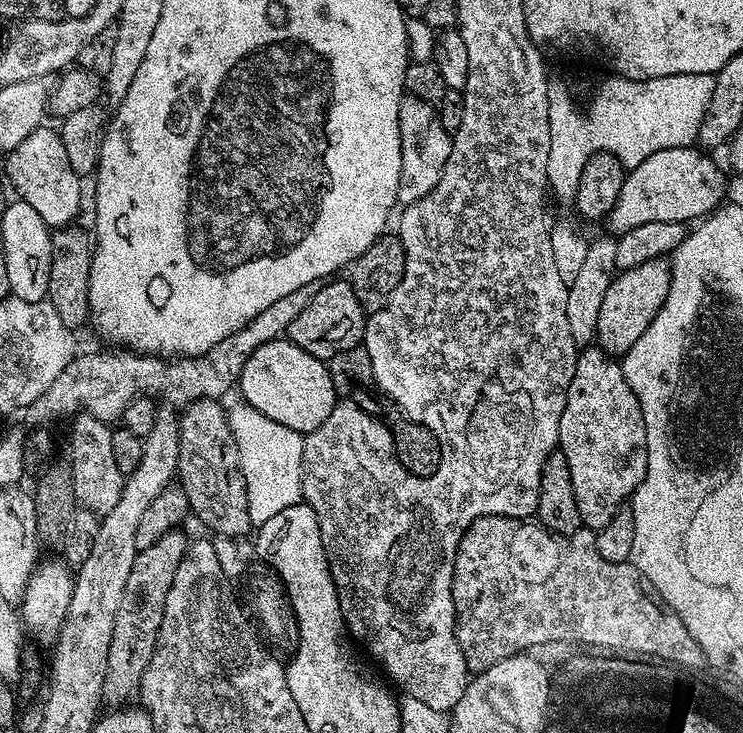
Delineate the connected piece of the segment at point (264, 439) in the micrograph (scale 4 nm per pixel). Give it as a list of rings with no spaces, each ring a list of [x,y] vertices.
[[[237,402],[233,408],[229,407],[227,414],[228,425],[238,446],[238,458],[246,482],[246,494],[254,501],[259,519],[269,520],[274,518],[274,514],[286,510],[286,506],[301,503],[304,436],[290,430],[288,426],[282,426],[282,422],[274,422],[274,418],[266,418],[266,414],[254,410],[254,406],[243,402]]]

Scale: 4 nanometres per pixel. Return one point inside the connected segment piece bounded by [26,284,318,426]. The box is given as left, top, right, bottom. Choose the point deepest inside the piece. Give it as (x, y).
(101, 384)

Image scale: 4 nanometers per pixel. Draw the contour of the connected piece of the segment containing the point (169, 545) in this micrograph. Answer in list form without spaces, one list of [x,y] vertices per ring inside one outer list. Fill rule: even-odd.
[[[177,530],[162,534],[154,546],[139,549],[134,558],[134,570],[126,578],[126,590],[118,606],[118,618],[114,618],[114,634],[110,642],[110,654],[106,658],[106,678],[102,682],[102,701],[109,709],[115,710],[127,705],[128,700],[140,691],[142,674],[150,666],[150,658],[156,649],[158,634],[162,626],[162,610],[166,610],[166,594],[178,574],[178,566],[188,553],[189,537]]]

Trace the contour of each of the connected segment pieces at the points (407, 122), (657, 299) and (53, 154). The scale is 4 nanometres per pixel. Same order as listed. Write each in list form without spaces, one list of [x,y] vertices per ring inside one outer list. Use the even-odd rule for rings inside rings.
[[[415,98],[401,100],[400,126],[402,170],[396,198],[401,205],[407,206],[426,198],[434,186],[438,186],[438,178],[442,178],[442,170],[450,158],[452,136],[440,125],[437,109]],[[408,127],[412,127],[412,132]]]
[[[664,258],[642,262],[642,266],[625,268],[612,277],[610,290],[606,290],[606,299],[602,301],[602,310],[598,310],[598,330],[595,339],[595,343],[607,356],[623,358],[630,346],[634,346],[634,342],[638,342],[638,338],[646,334],[658,310],[662,310],[666,294],[670,294],[671,277],[671,263]]]
[[[41,126],[35,128],[30,134],[30,138],[22,138],[18,146],[14,146],[12,152],[7,153],[4,164],[4,172],[8,175],[8,180],[12,183],[12,188],[16,191],[15,195],[19,199],[25,200],[34,210],[38,210],[38,215],[42,217],[42,222],[48,224],[49,229],[55,230],[71,225],[72,220],[80,212],[80,184],[82,178],[74,174],[70,166],[70,158],[66,158],[66,146],[62,146],[62,138],[55,127]]]

